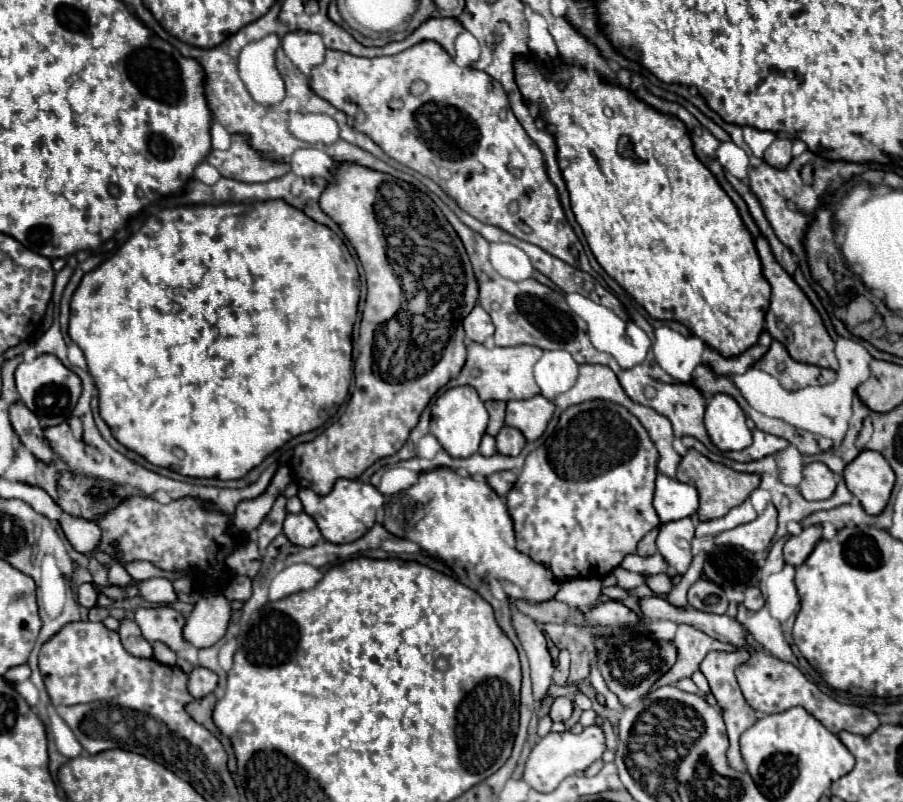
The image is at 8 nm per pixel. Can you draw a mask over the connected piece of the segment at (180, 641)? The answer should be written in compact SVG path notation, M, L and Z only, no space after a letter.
M140 608L136 612L136 624L142 636L148 642L162 642L174 652L186 648L186 640L182 638L184 616L174 608Z

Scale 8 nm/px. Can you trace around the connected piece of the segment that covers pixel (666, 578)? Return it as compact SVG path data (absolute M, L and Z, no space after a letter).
M657 574L654 576L646 576L648 586L652 588L652 592L660 594L660 596L667 595L673 588L670 574Z

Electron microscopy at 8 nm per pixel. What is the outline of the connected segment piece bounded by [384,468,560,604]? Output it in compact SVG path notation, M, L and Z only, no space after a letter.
M446 468L422 472L412 488L386 500L384 512L384 528L390 534L416 542L426 554L446 564L474 570L478 578L488 576L498 580L514 600L540 604L554 600L560 590L560 582L546 564L534 562L516 550L506 502L486 482L476 482Z

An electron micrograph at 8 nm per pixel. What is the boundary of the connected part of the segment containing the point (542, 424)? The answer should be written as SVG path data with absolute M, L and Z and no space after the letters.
M542 394L528 400L510 400L506 408L506 424L518 428L528 442L534 442L544 434L552 414L554 404Z

